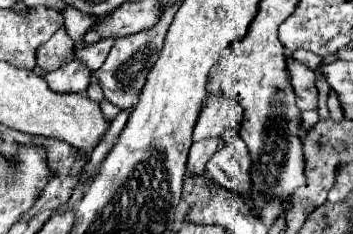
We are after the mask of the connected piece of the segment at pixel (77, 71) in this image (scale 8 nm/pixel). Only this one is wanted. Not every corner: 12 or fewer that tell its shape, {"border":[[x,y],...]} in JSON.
{"border":[[76,59],[46,73],[50,89],[84,93],[92,77]]}

